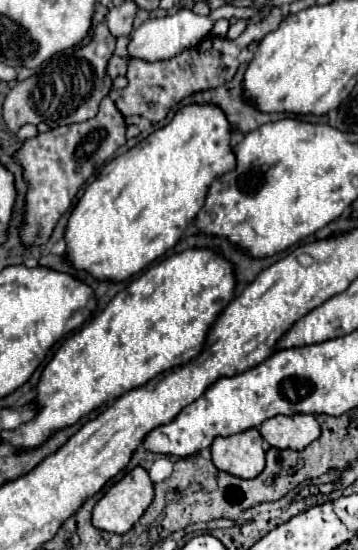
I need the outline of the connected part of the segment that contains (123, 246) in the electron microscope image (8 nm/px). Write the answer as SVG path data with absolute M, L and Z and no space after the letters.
M189 104L177 110L167 126L151 132L137 146L105 164L69 218L65 232L65 256L71 266L91 272L97 280L127 280L173 248L187 226L195 220L197 212L203 208L211 182L235 168L237 160L233 154L231 136L233 126L219 106Z

